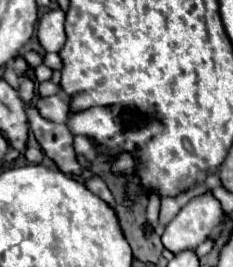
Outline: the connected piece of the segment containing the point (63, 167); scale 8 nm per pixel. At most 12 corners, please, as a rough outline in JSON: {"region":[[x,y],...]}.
{"region":[[26,108],[34,138],[60,172],[80,178],[82,166],[66,124]]}

